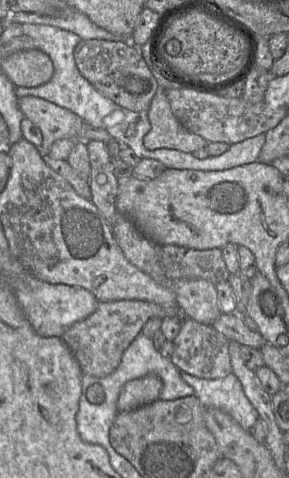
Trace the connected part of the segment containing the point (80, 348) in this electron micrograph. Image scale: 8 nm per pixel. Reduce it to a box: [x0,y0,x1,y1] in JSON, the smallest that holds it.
[62,300,179,377]

